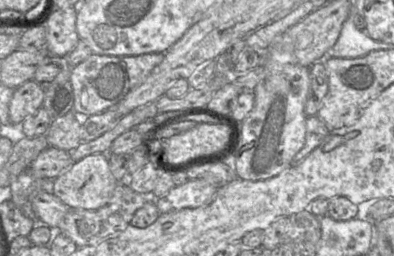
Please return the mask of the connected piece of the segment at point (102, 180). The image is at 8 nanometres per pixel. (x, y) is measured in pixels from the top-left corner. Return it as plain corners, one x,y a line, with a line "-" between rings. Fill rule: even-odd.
91,154
73,162
72,166
52,181
52,193
67,207
96,210
107,205
118,181
111,173
108,154

